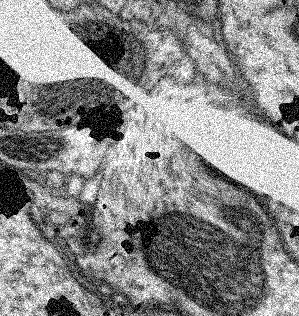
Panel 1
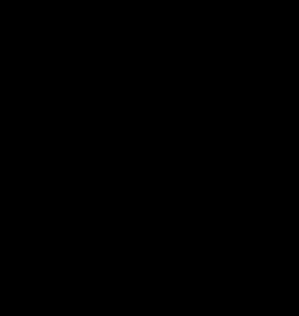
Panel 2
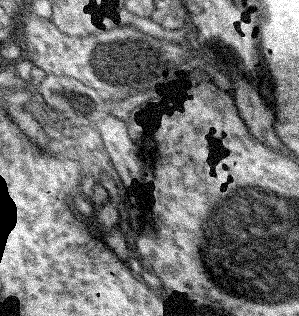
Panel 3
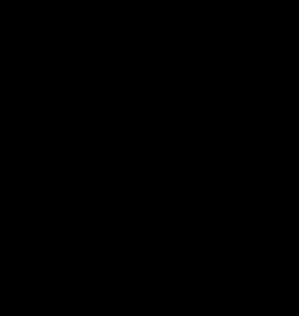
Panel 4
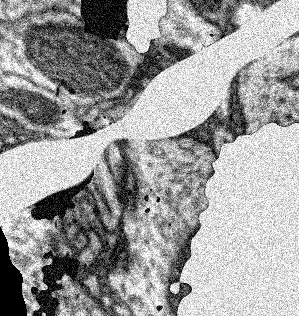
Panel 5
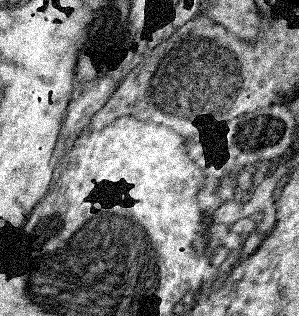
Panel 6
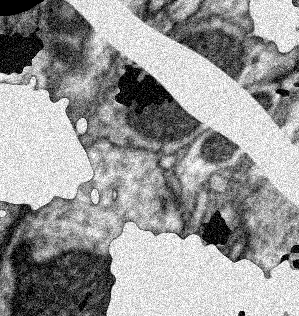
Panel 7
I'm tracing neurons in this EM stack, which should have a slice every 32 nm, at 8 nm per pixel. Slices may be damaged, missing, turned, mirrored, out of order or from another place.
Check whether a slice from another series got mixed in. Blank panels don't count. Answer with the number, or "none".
none

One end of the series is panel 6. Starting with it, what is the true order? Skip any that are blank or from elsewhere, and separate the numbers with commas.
6, 1, 7, 5, 3

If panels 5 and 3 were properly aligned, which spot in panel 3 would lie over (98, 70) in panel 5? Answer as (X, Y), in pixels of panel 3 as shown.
(142, 69)

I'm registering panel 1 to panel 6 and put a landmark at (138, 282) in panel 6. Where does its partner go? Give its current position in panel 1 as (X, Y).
(178, 263)

